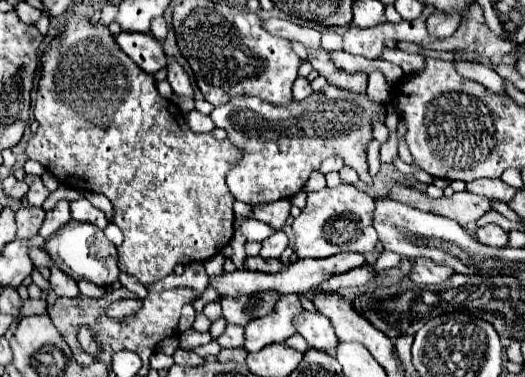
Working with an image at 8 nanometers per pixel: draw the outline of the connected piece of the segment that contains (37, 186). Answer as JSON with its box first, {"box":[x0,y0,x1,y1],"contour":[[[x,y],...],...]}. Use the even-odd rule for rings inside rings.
{"box":[29,181,47,207],"contour":[[[33,181],[33,183],[31,183],[31,189],[29,189],[29,197],[31,197],[31,205],[41,207],[41,203],[43,203],[45,197],[47,197],[47,189],[45,189],[39,181]]]}

